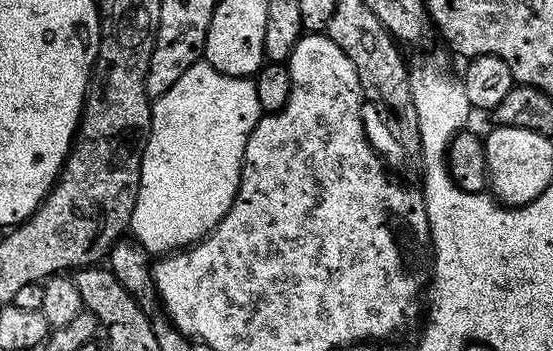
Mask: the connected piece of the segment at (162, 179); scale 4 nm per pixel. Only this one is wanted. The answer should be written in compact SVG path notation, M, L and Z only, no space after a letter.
M198 62L190 68L186 67L178 80L170 88L160 93L161 100L152 101L153 117L151 118L151 130L143 150L143 162L141 163L141 181L139 182L139 194L135 198L135 210L131 214L129 232L132 239L142 244L146 252L150 254L172 254L178 250L184 250L197 243L198 240L209 235L216 228L217 223L227 214L237 196L237 187L241 185L241 162L245 159L245 147L251 130L260 122L263 115L259 102L259 94L256 93L257 84L252 79L243 76L228 76L219 70L215 70L209 64Z

